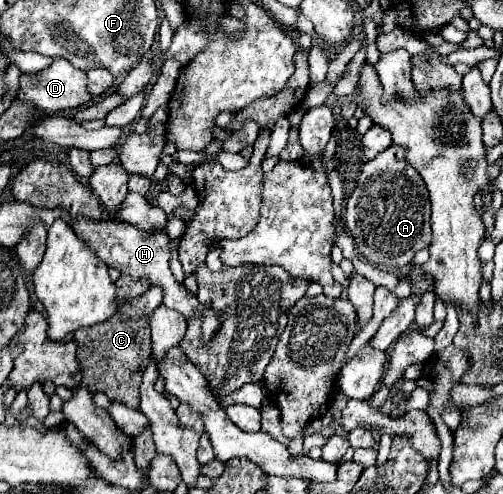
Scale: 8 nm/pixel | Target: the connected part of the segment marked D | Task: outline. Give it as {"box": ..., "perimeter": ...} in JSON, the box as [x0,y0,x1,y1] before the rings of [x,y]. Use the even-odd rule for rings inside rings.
{"box":[18,58,92,112],"perimeter":[[[54,58],[52,64],[40,72],[22,72],[18,98],[24,98],[26,102],[40,106],[40,110],[44,112],[60,112],[88,104],[92,94],[86,90],[86,74],[82,70],[74,68],[66,58]]]}

